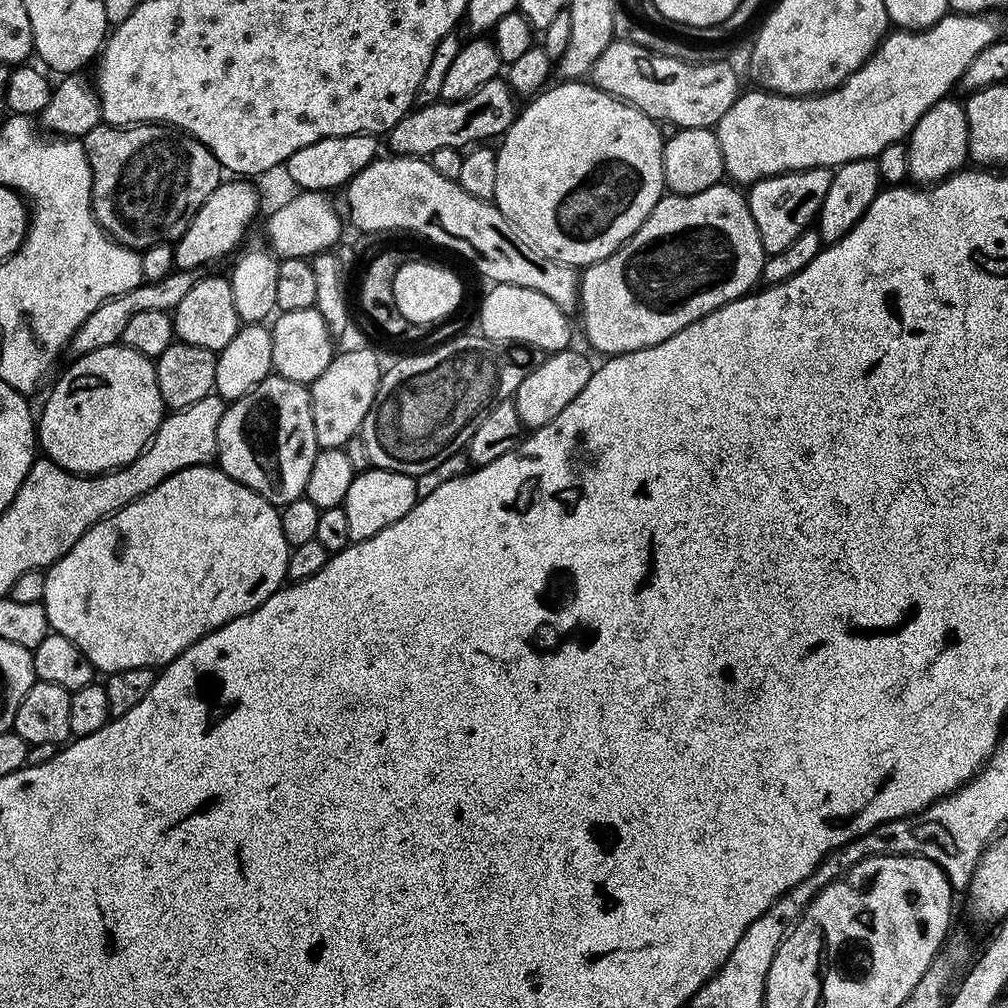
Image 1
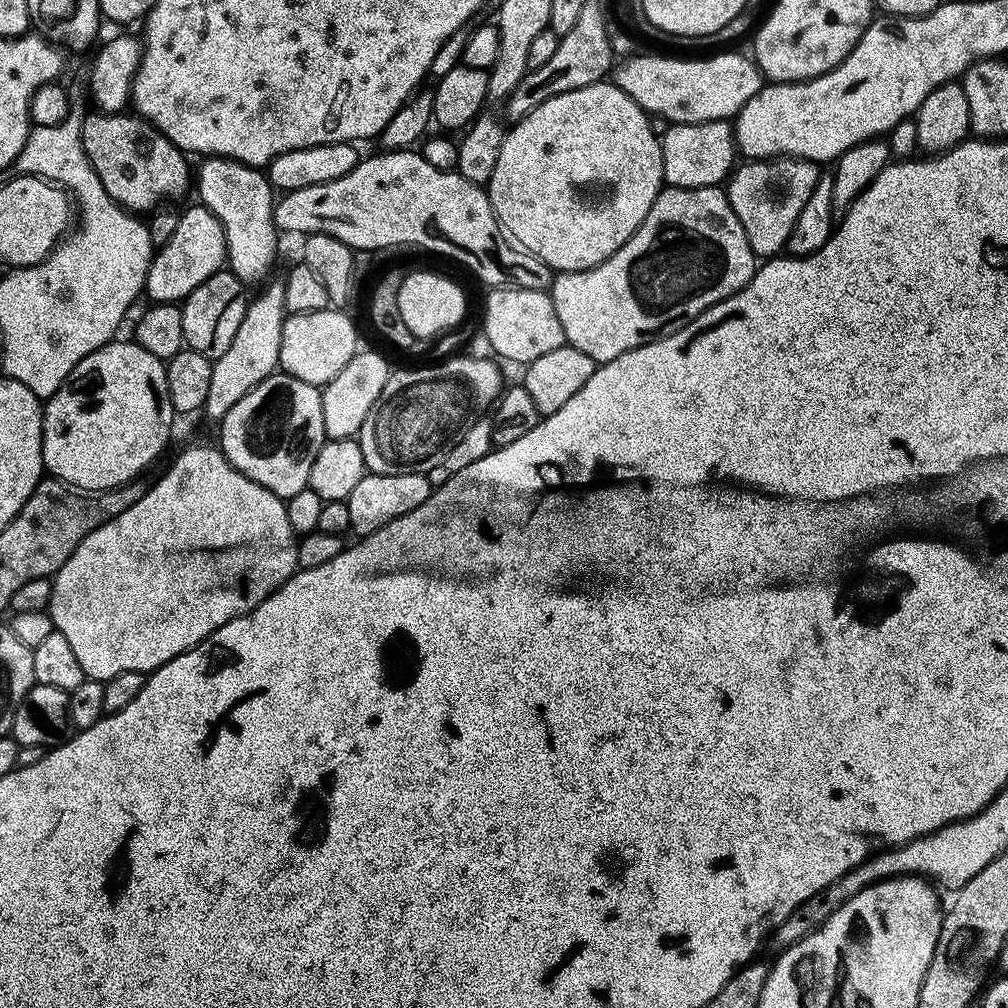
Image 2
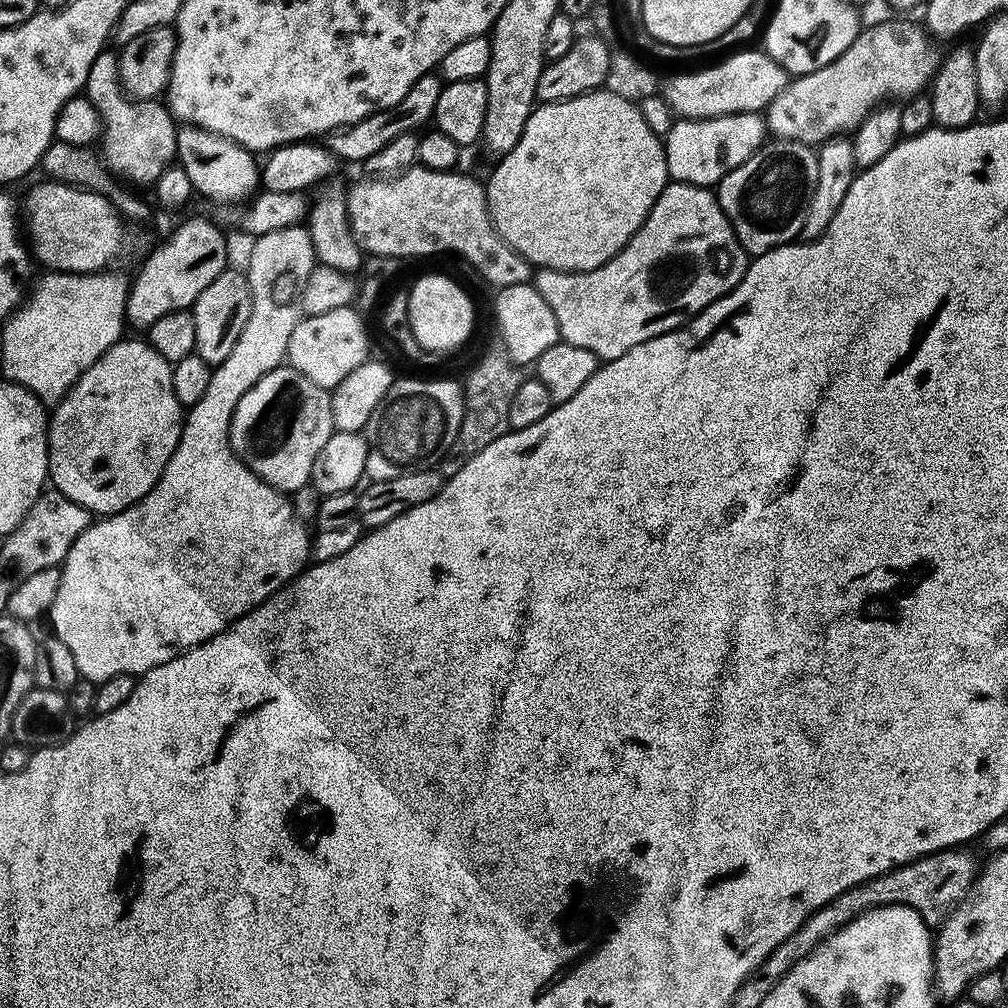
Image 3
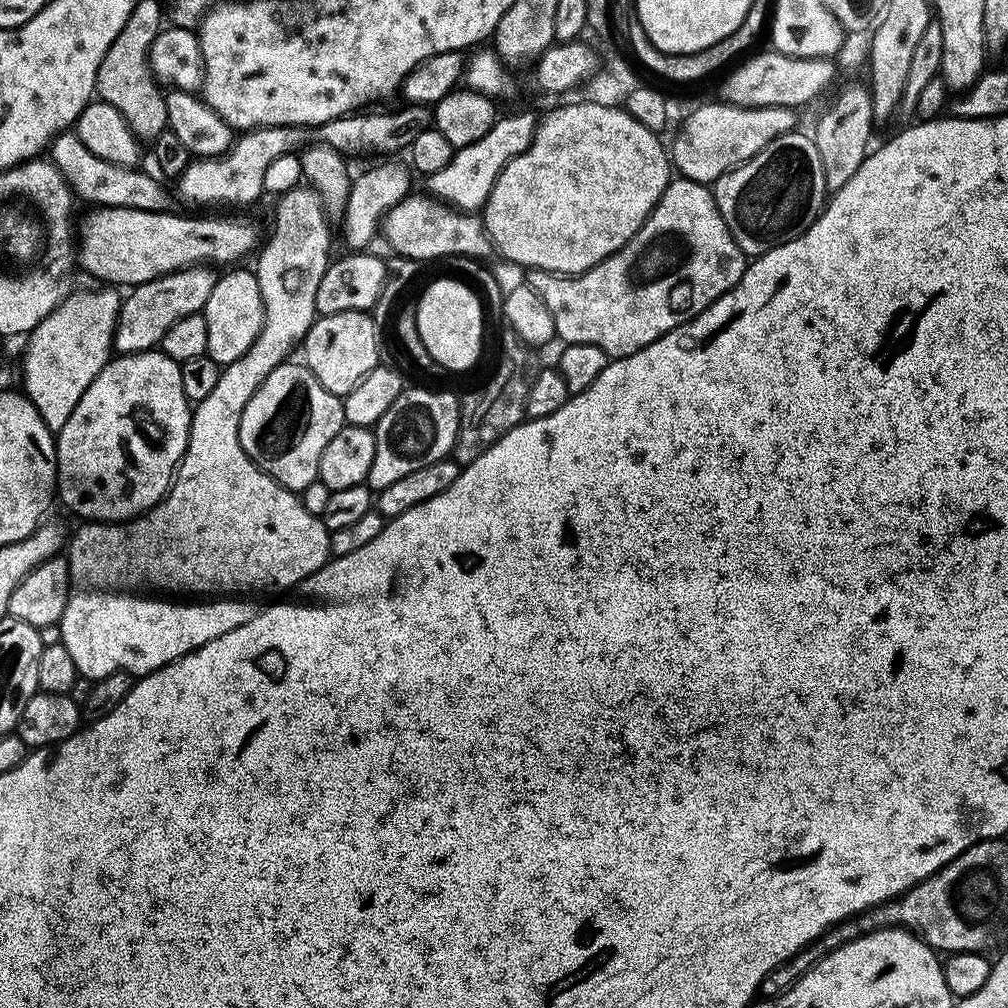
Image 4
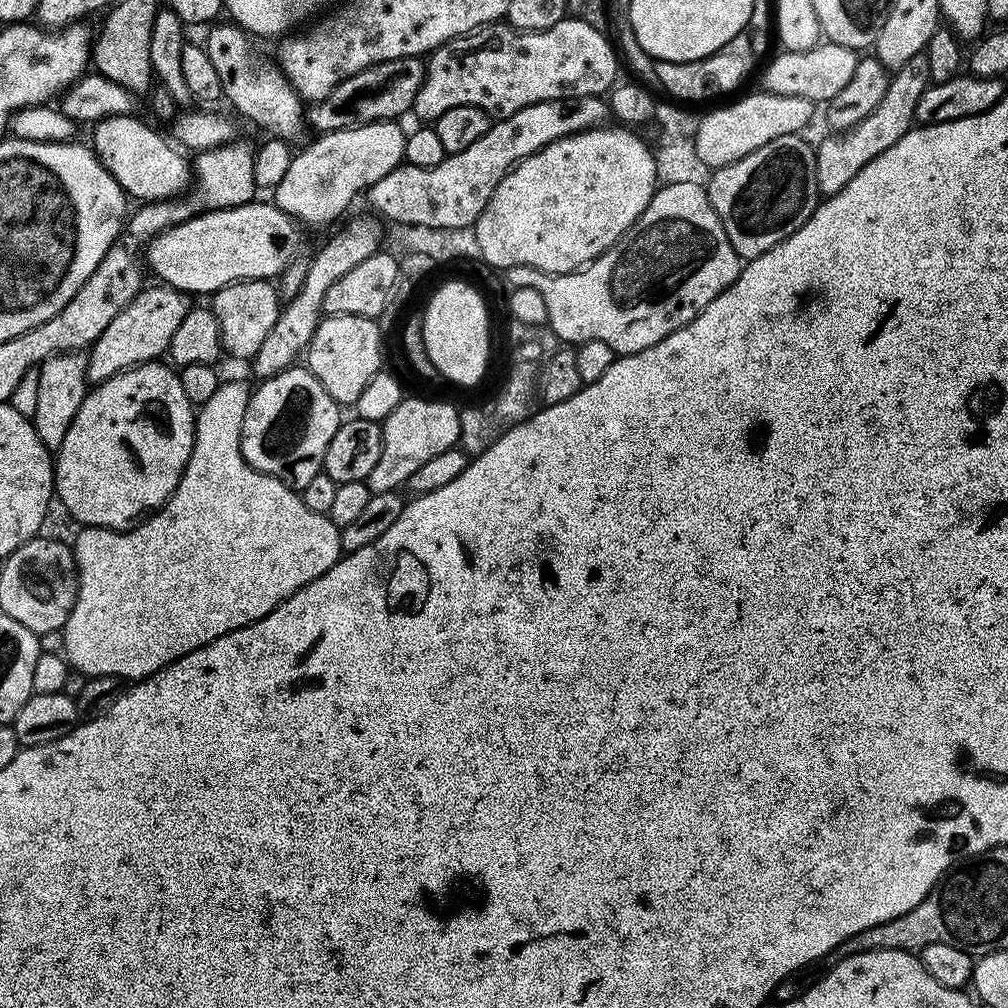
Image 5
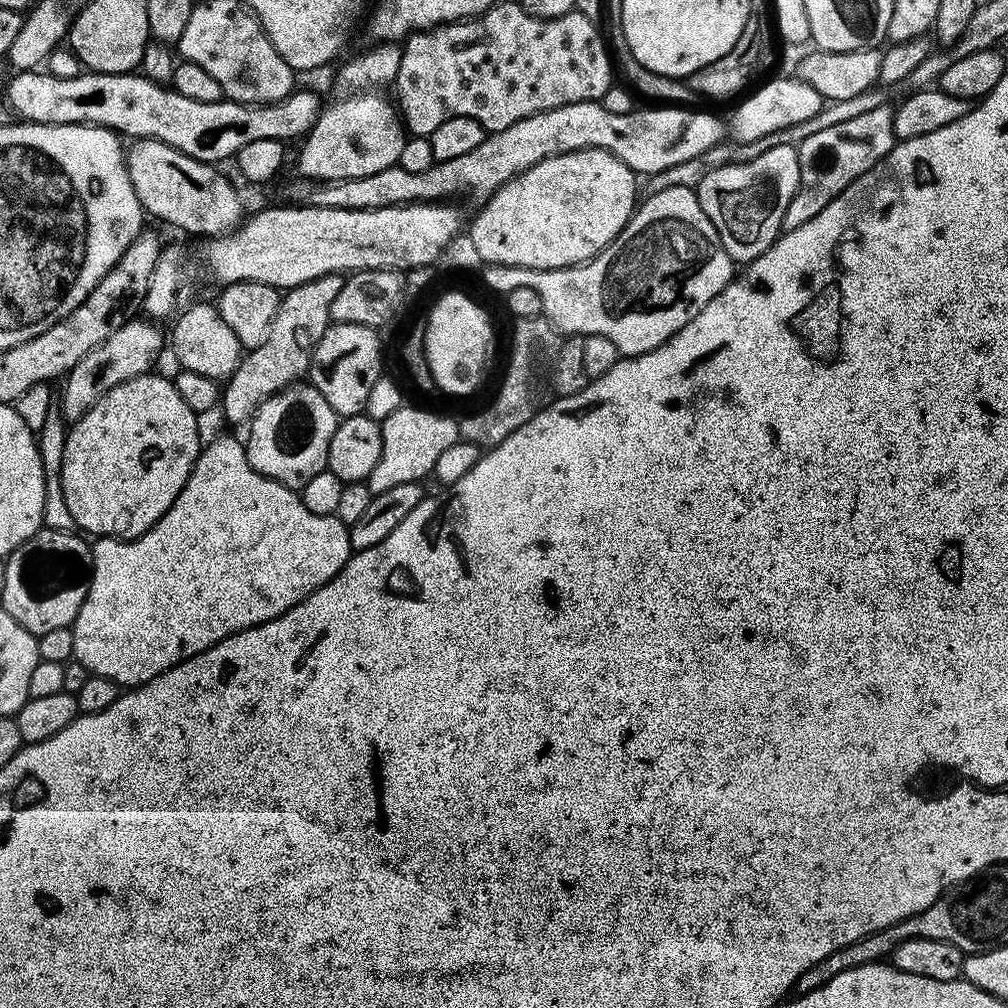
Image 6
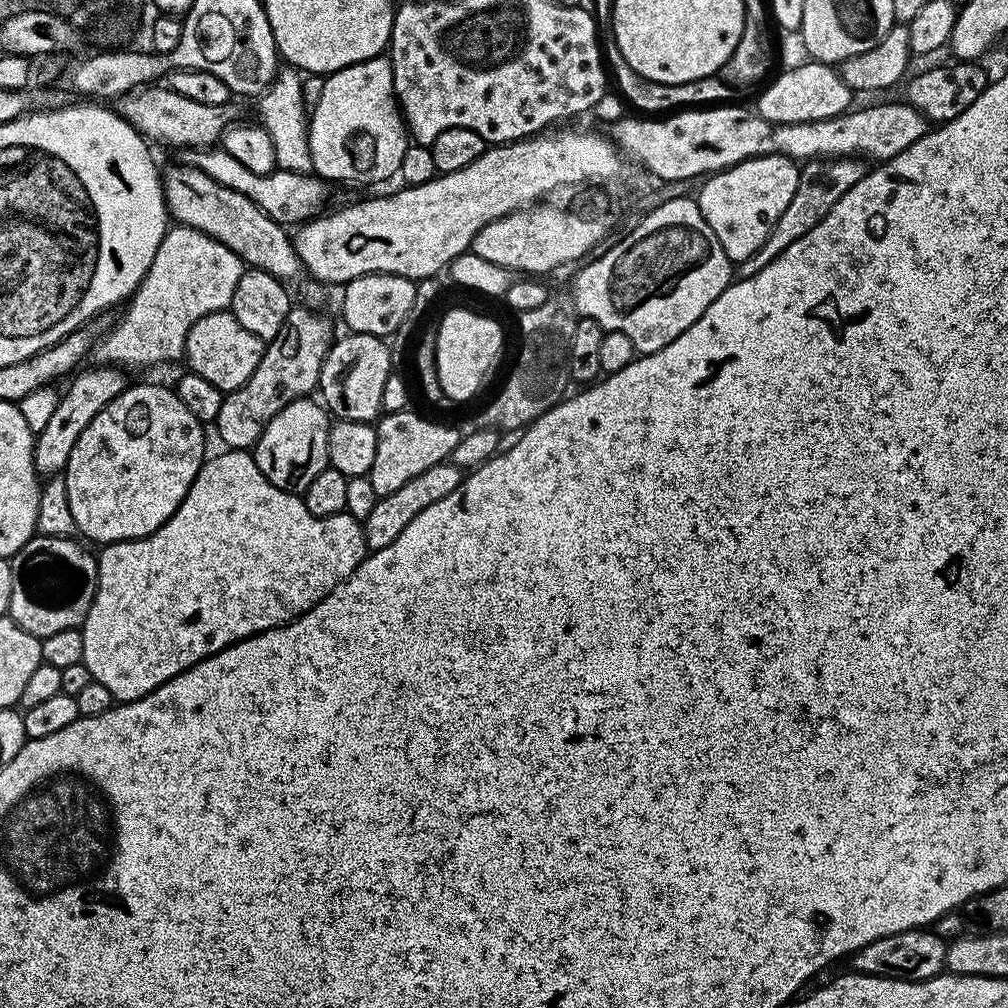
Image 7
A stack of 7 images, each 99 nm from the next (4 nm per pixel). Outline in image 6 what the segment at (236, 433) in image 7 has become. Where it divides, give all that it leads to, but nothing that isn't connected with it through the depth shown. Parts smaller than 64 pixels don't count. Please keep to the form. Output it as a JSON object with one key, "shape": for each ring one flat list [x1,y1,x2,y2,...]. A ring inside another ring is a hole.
{"shape":[[337,274,335,276,323,276,314,278,305,284,299,284,296,288,289,288,280,297,280,305,274,314,274,322,270,322,270,334,262,346,251,349,241,359,240,367,236,368,234,374,229,376,222,388,222,409,224,416,232,424,247,425,251,421,253,414,274,394,278,394,282,389,289,388,291,384,303,381,309,375,312,367,312,355,326,330,333,323,331,318,331,306,338,292,342,290,345,277]]}

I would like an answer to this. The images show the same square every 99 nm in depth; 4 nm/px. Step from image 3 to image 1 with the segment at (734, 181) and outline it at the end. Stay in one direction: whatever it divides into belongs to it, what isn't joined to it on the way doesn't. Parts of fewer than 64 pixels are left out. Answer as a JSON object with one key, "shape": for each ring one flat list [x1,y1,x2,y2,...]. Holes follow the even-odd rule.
{"shape":[[807,168,801,172,780,172,777,176,763,176,747,189,746,199,748,209,754,218,754,226,758,226,758,234,762,238,762,246,768,256,778,254,798,238,807,228,813,227,814,221,819,217,820,207,826,198,826,190,830,190,833,169]]}

